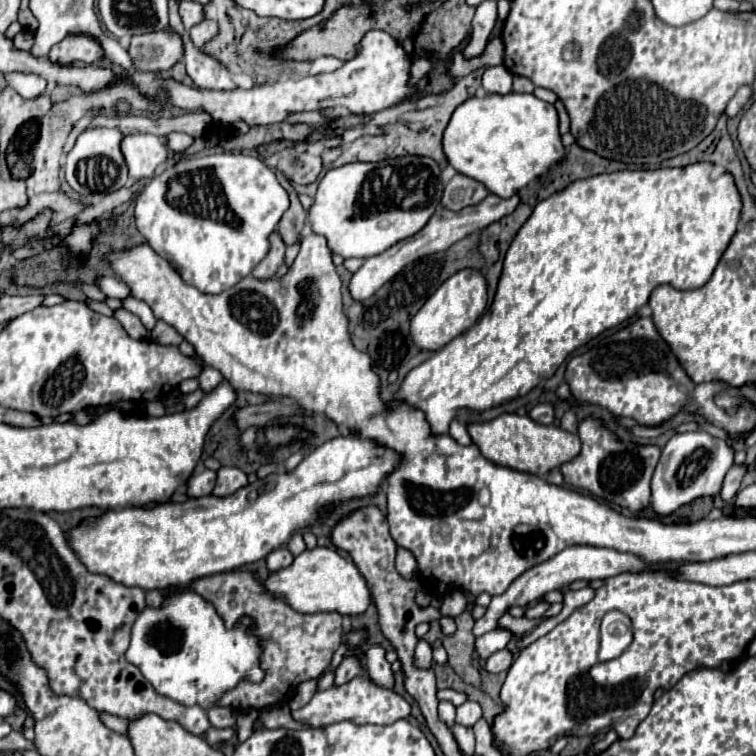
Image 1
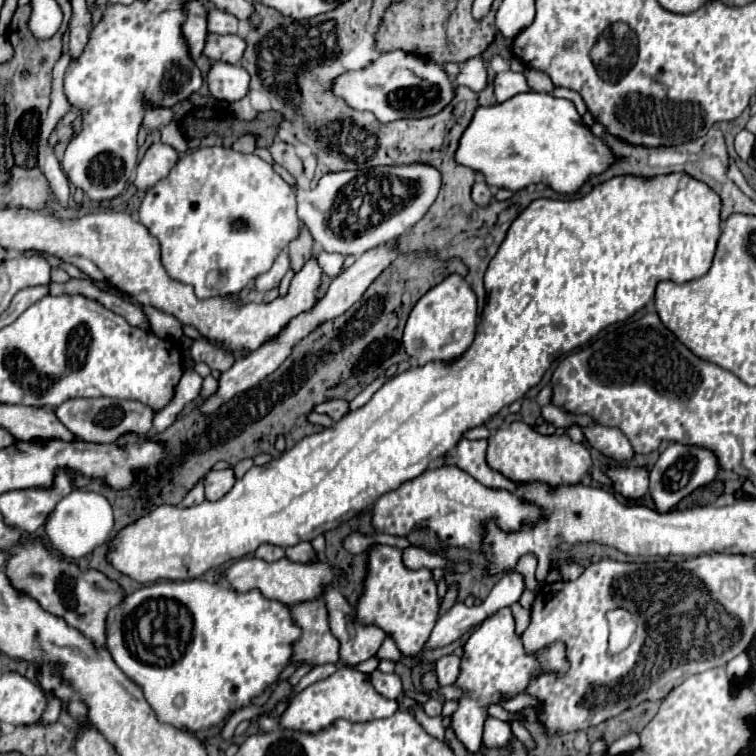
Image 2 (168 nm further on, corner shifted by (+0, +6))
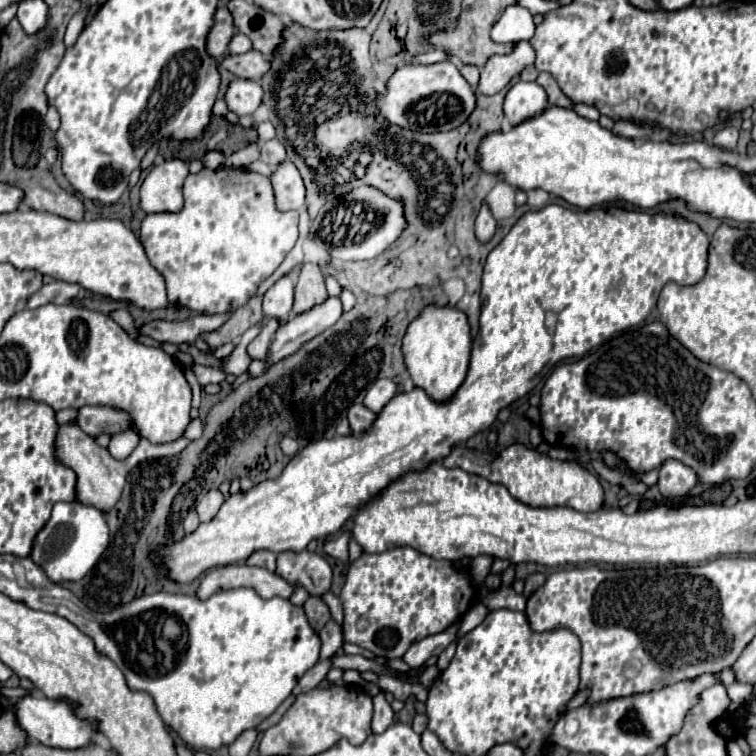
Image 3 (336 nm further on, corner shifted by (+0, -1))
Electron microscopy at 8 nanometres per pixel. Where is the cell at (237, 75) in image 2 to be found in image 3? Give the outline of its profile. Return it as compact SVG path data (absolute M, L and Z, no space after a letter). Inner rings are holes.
M233 79L225 91L225 103L229 111L241 115L251 115L263 97L263 89L251 79Z

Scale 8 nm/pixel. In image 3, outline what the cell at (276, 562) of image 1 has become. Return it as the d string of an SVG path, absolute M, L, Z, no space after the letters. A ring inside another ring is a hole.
M255 551L247 559L247 563L249 565L257 565L257 567L267 567L269 571L275 571L275 559L277 559L277 555L271 553L271 551Z

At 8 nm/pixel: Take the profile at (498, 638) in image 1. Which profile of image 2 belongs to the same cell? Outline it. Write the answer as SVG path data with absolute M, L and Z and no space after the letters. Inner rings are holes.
M501 608L499 612L491 614L485 622L477 626L463 646L461 674L455 680L455 686L463 690L463 696L458 701L457 710L451 714L449 728L455 732L455 738L469 752L479 752L483 726L489 716L487 708L491 704L499 704L503 696L515 698L517 694L525 692L529 682L543 672L561 676L563 672L567 672L567 666L569 660L563 642L555 642L533 654L525 652L523 640L515 632L515 618L511 614L511 608Z

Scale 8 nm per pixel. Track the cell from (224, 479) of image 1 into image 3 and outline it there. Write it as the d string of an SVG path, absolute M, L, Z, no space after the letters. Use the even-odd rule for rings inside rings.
M211 489L211 491L197 503L197 507L195 507L197 513L199 513L199 519L201 519L201 521L213 519L213 517L217 515L217 511L221 509L223 501L225 501L223 493L221 493L219 489Z

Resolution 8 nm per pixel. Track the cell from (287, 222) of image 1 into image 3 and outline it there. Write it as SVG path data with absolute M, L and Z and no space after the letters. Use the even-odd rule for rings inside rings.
M303 263L297 285L295 285L293 311L295 313L307 311L309 307L323 303L323 299L327 299L327 291L325 291L325 281L323 281L323 273L319 265Z

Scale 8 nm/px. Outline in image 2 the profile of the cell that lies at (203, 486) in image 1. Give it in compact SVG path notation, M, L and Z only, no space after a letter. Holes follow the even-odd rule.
M203 482L201 484L197 484L187 496L185 496L185 500L181 502L181 506L183 508L189 508L189 506L195 506L195 504L201 504L205 500L205 496L203 496Z

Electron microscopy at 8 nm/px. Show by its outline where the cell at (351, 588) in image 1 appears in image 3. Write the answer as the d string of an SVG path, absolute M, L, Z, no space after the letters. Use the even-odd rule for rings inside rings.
M237 563L237 565L211 569L203 577L197 595L199 599L207 599L217 591L239 589L239 587L251 587L263 599L271 599L271 597L289 599L295 591L293 583L281 579L277 573L267 571L265 567L249 567L247 563Z

